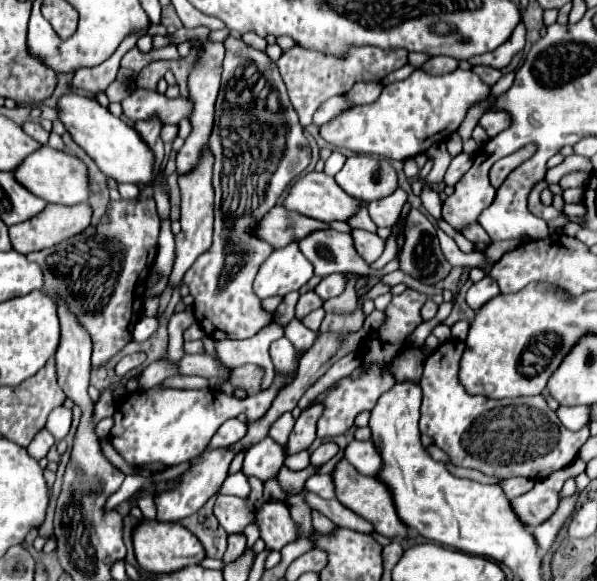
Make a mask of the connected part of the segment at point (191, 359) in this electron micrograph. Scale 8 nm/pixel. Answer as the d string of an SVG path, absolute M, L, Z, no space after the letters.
M185 355L179 363L179 375L199 375L199 377L213 377L213 375L231 375L231 369L221 367L219 361L215 361L209 355Z

